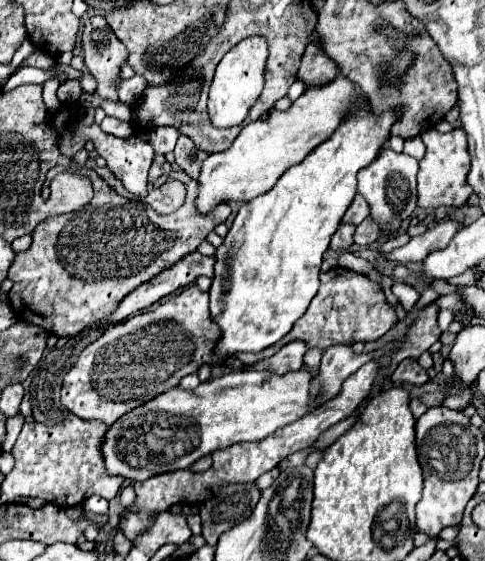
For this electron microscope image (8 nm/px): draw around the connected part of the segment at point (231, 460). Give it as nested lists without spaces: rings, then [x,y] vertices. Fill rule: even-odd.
[[[369,361],[365,363],[357,373],[353,373],[349,379],[345,379],[345,385],[341,389],[341,393],[333,399],[327,401],[325,405],[317,407],[313,413],[277,429],[273,435],[261,439],[261,441],[253,441],[253,443],[237,443],[233,447],[221,449],[213,453],[213,467],[195,475],[195,471],[185,469],[185,471],[173,471],[173,473],[163,473],[157,477],[151,477],[149,481],[143,483],[133,483],[133,489],[137,493],[137,513],[129,513],[123,521],[123,531],[125,535],[133,541],[141,531],[145,531],[145,527],[151,523],[151,515],[169,509],[171,505],[177,503],[203,503],[207,499],[207,495],[217,493],[217,489],[221,485],[231,485],[231,483],[251,483],[255,481],[259,475],[271,471],[273,467],[277,467],[285,457],[289,457],[295,451],[307,449],[313,445],[313,441],[331,425],[347,419],[361,403],[363,399],[367,399],[369,391],[371,391],[371,383],[377,375],[377,363]]]

